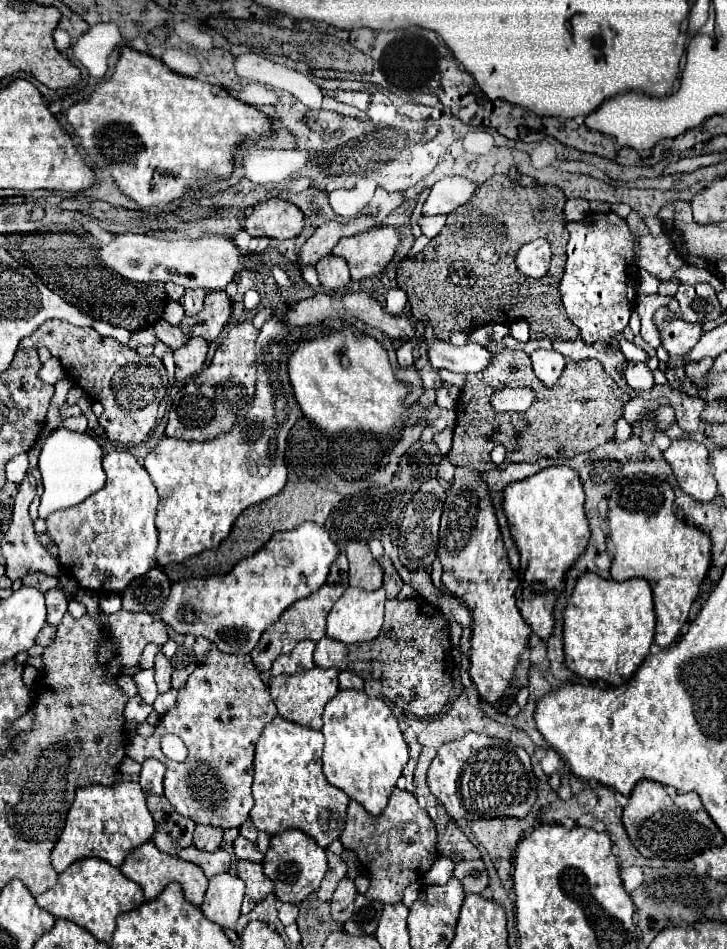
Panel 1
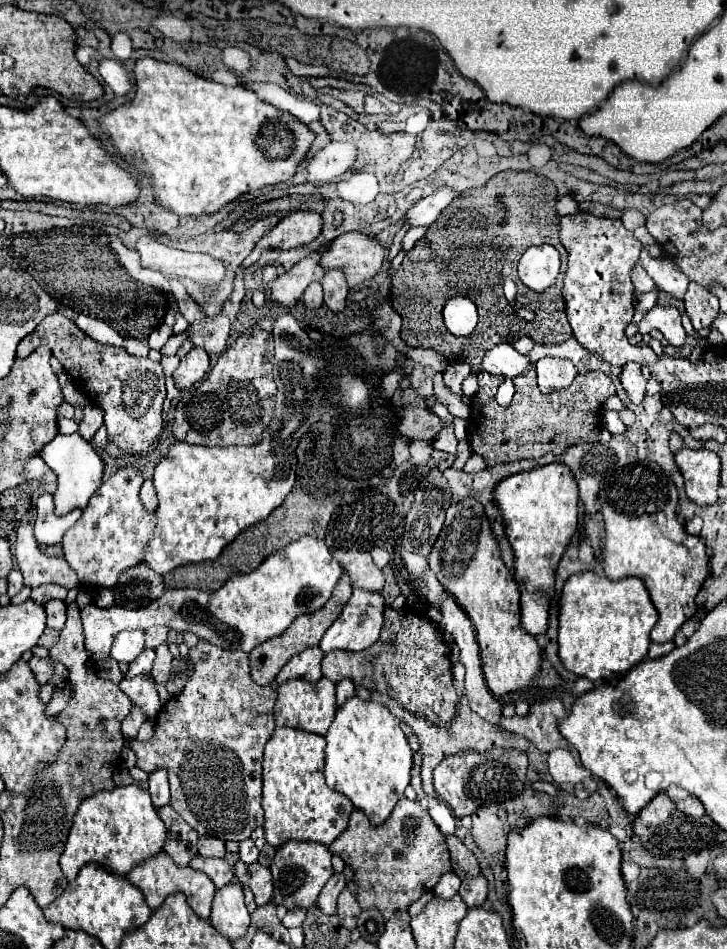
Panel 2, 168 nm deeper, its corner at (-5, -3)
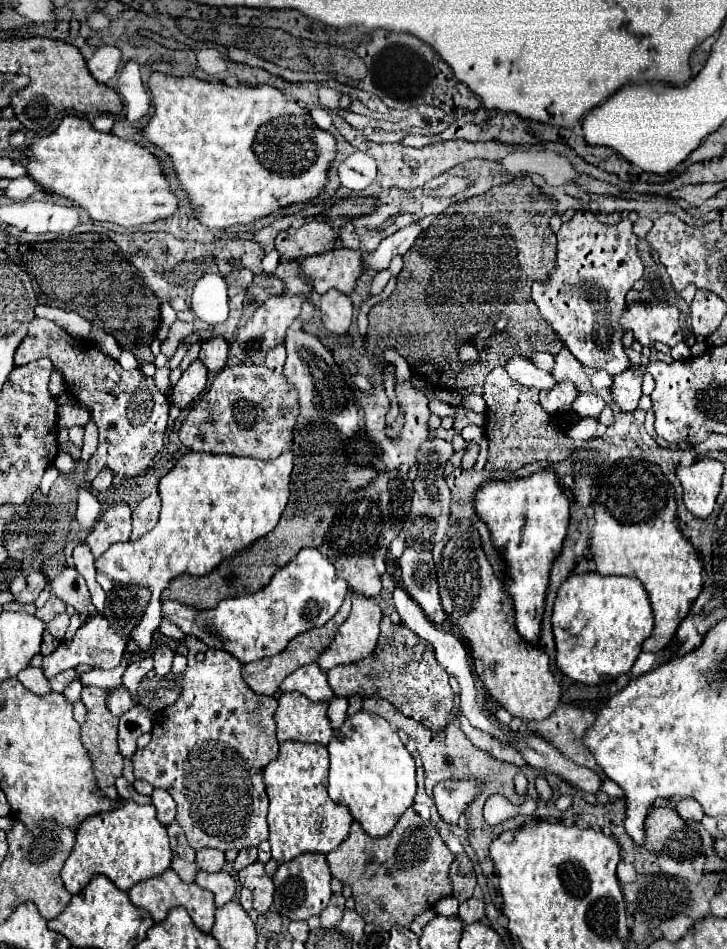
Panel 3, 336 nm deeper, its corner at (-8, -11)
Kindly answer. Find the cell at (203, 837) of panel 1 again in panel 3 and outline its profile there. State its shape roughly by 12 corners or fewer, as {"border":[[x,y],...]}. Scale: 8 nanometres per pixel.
{"border":[[219,849],[197,851],[197,865],[203,871],[223,869],[225,853]]}

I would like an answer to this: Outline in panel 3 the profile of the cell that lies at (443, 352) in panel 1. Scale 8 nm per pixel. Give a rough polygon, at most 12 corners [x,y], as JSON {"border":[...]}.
{"border":[[511,357],[505,371],[517,383],[535,389],[555,385],[551,373],[525,357]]}

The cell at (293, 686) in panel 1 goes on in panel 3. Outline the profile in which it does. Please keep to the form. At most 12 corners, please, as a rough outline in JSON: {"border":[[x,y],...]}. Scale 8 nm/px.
{"border":[[283,693],[277,741],[329,745],[329,703]]}

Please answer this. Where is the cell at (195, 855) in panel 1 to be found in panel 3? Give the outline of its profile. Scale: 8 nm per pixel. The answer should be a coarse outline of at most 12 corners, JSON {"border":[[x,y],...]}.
{"border":[[199,871],[195,883],[215,895],[217,907],[235,899],[235,879],[225,871]]}

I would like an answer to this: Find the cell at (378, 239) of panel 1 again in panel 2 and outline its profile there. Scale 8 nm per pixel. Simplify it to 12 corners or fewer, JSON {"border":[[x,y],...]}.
{"border":[[364,233],[336,237],[320,259],[348,287],[374,277],[384,247]]}

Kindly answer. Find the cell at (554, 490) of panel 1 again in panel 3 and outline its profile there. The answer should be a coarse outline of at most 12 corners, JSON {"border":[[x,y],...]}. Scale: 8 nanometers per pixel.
{"border":[[553,471],[489,481],[475,511],[503,553],[515,627],[537,643],[571,519]]}

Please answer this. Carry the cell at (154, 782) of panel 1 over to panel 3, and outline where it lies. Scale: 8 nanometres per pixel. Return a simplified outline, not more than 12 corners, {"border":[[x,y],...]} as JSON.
{"border":[[153,789],[151,799],[157,807],[157,819],[169,825],[177,809],[165,789]]}

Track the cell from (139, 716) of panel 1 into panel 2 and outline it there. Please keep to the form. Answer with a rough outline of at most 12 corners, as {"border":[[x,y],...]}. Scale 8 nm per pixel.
{"border":[[132,707],[120,725],[122,735],[134,739],[146,721],[142,709]]}

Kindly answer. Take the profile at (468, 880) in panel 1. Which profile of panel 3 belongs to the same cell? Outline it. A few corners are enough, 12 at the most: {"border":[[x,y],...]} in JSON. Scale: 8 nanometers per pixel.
{"border":[[477,897],[461,903],[457,915],[475,923],[485,915],[485,903]]}

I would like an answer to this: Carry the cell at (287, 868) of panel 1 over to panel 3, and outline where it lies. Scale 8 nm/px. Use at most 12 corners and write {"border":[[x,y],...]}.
{"border":[[323,853],[281,863],[275,877],[279,915],[309,919],[331,899]]}

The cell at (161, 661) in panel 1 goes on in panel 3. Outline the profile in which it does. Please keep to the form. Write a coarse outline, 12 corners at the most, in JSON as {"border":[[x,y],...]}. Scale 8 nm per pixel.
{"border":[[159,645],[153,653],[155,673],[167,675],[171,671],[173,651]]}

